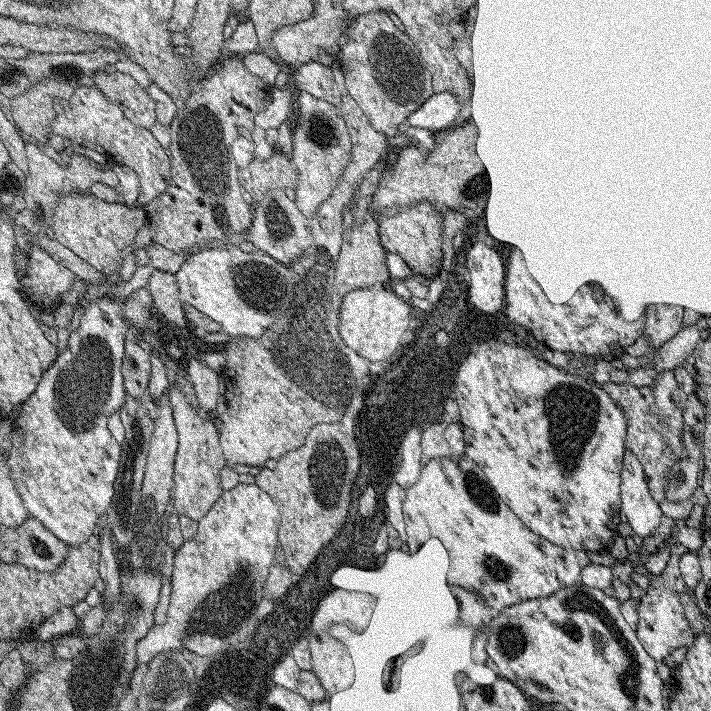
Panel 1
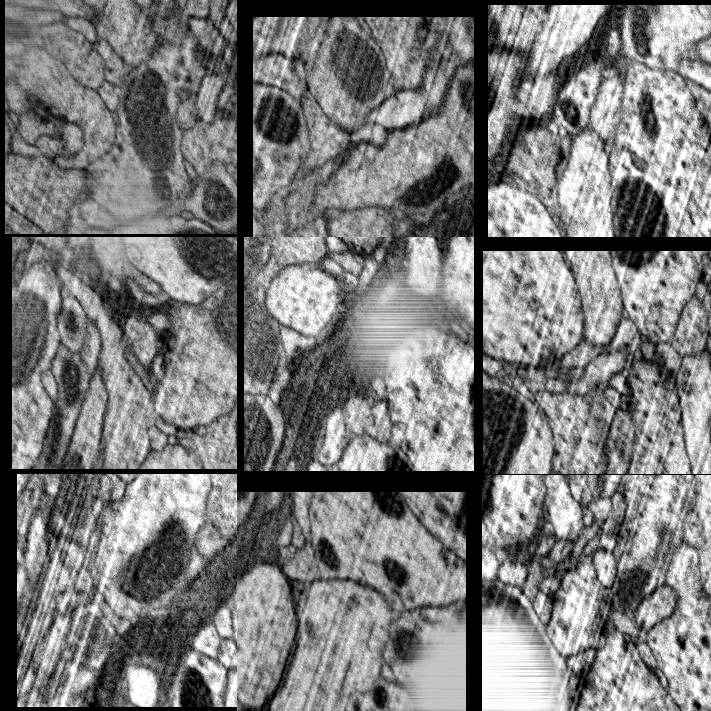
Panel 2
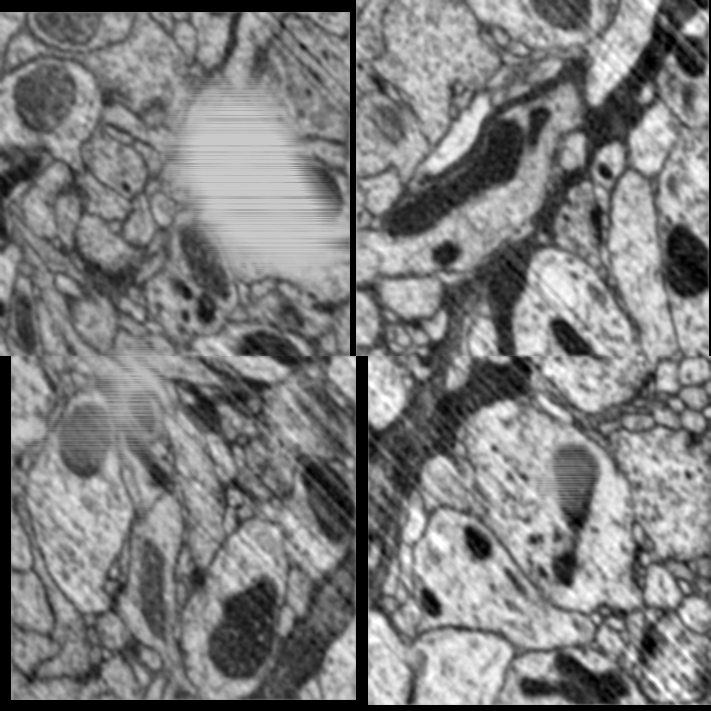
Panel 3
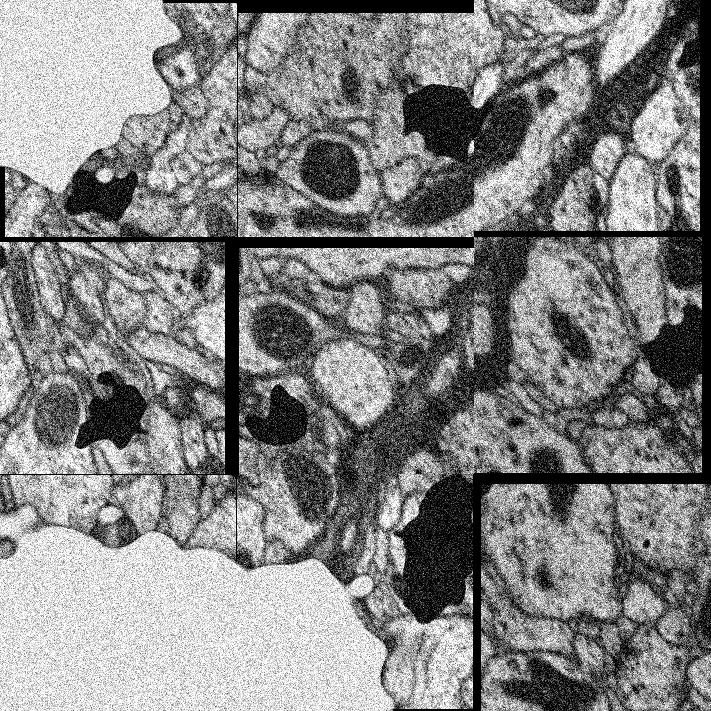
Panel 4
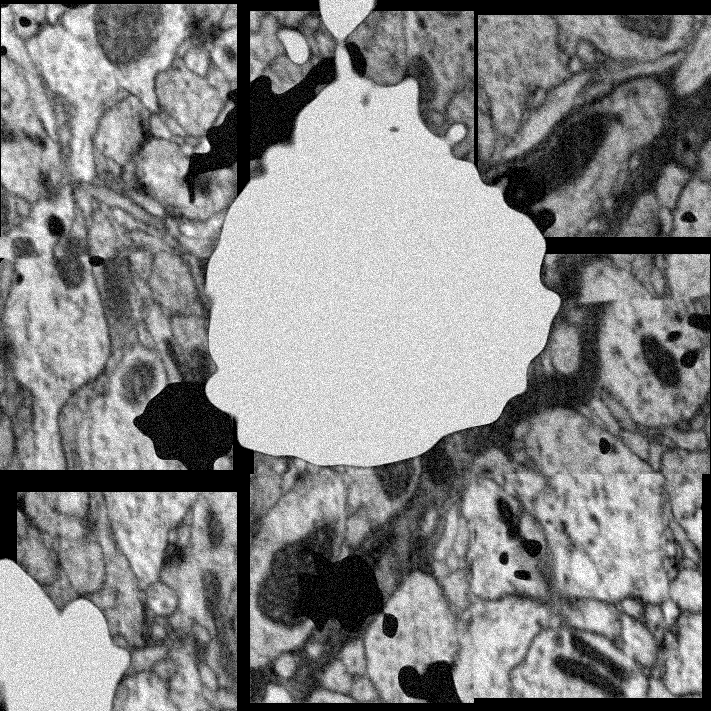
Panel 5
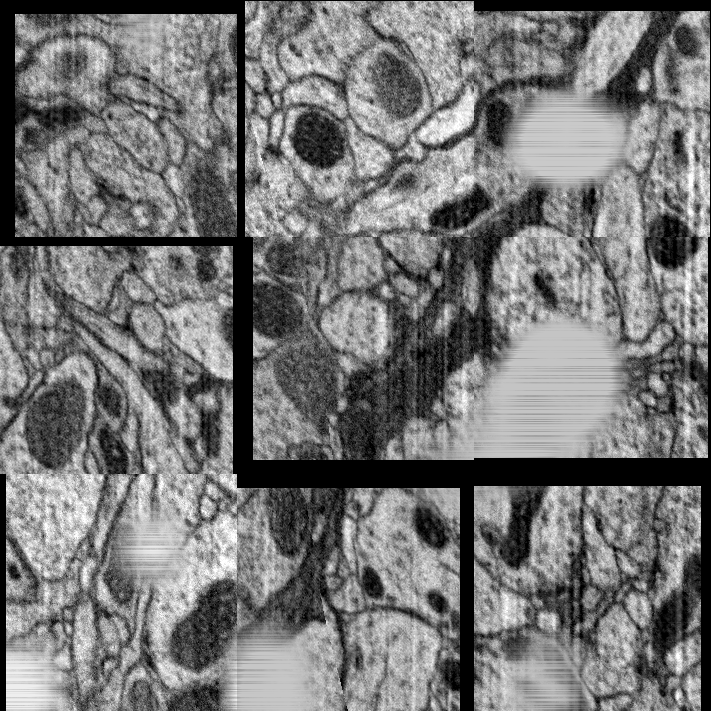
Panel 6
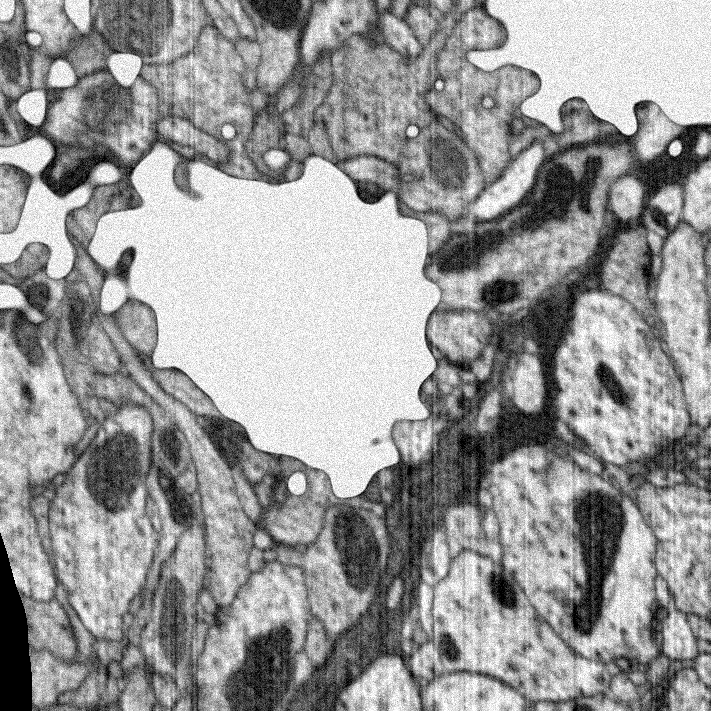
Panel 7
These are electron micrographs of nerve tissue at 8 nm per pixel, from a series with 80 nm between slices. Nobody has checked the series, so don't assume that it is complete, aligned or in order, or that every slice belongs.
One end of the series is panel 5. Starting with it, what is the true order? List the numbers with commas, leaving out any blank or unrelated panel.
5, 4, 3, 7, 6, 2, 1

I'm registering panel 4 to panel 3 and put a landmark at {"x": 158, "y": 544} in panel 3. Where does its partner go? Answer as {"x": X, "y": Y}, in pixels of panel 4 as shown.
{"x": 129, "y": 518}

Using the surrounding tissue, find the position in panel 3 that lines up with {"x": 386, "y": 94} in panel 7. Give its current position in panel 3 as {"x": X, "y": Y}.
{"x": 318, "y": 69}

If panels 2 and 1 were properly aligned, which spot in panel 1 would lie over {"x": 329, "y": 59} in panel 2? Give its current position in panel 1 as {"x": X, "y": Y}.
{"x": 373, "y": 66}

